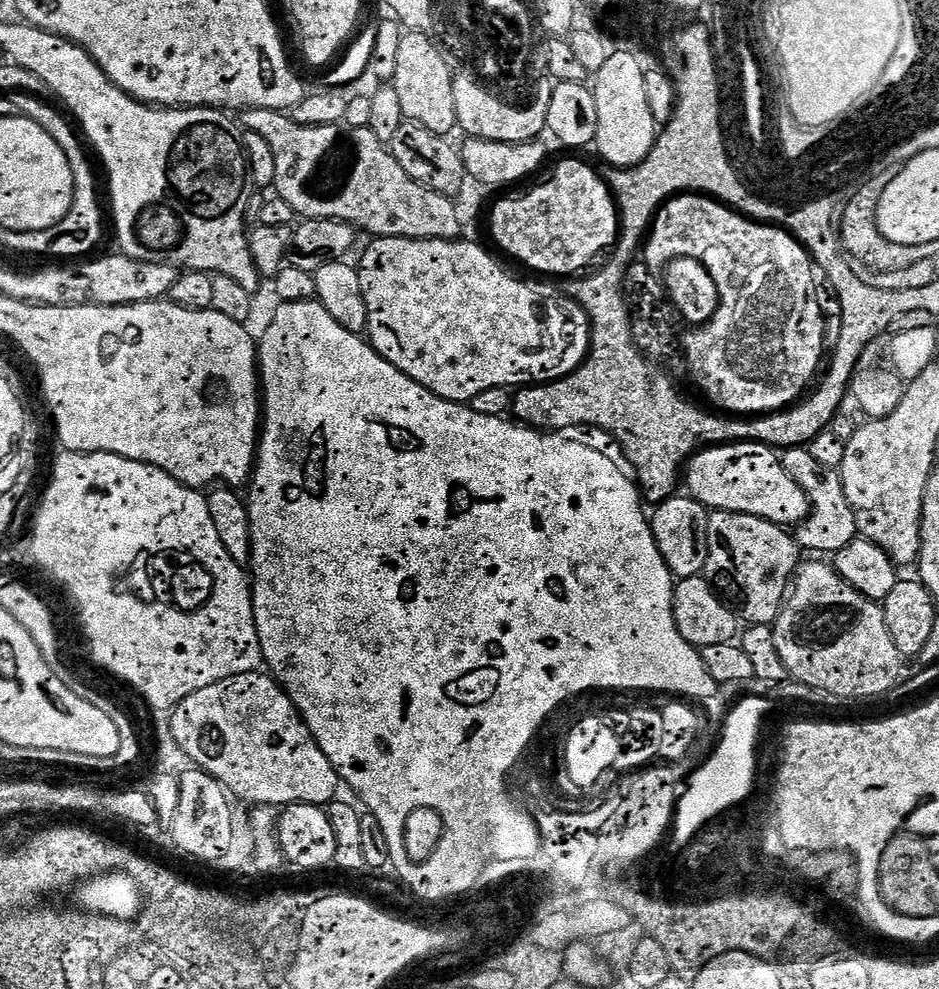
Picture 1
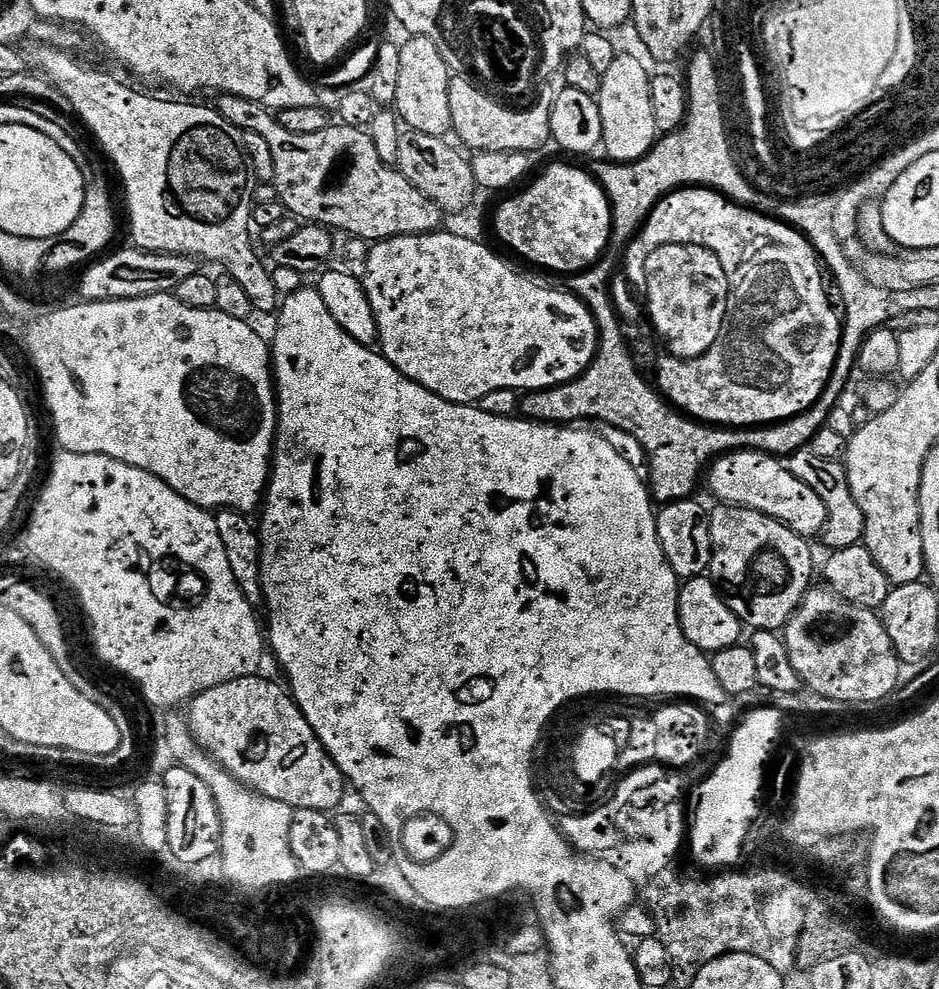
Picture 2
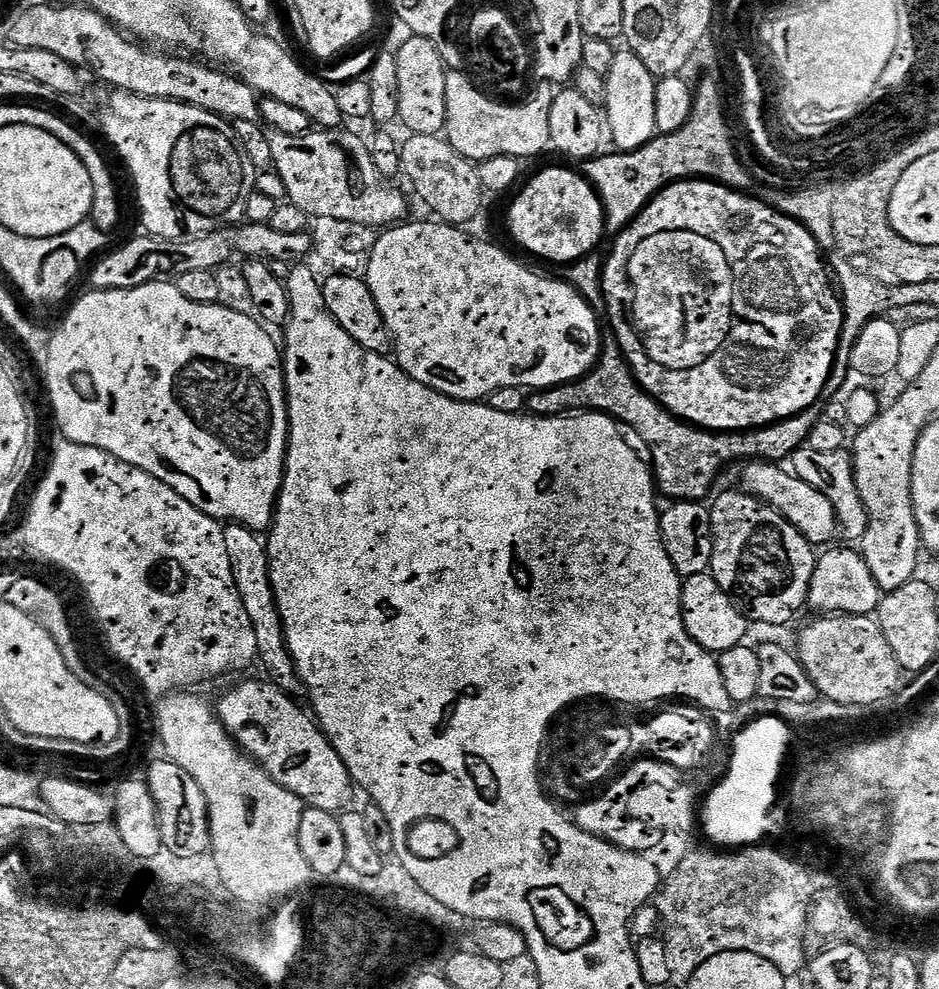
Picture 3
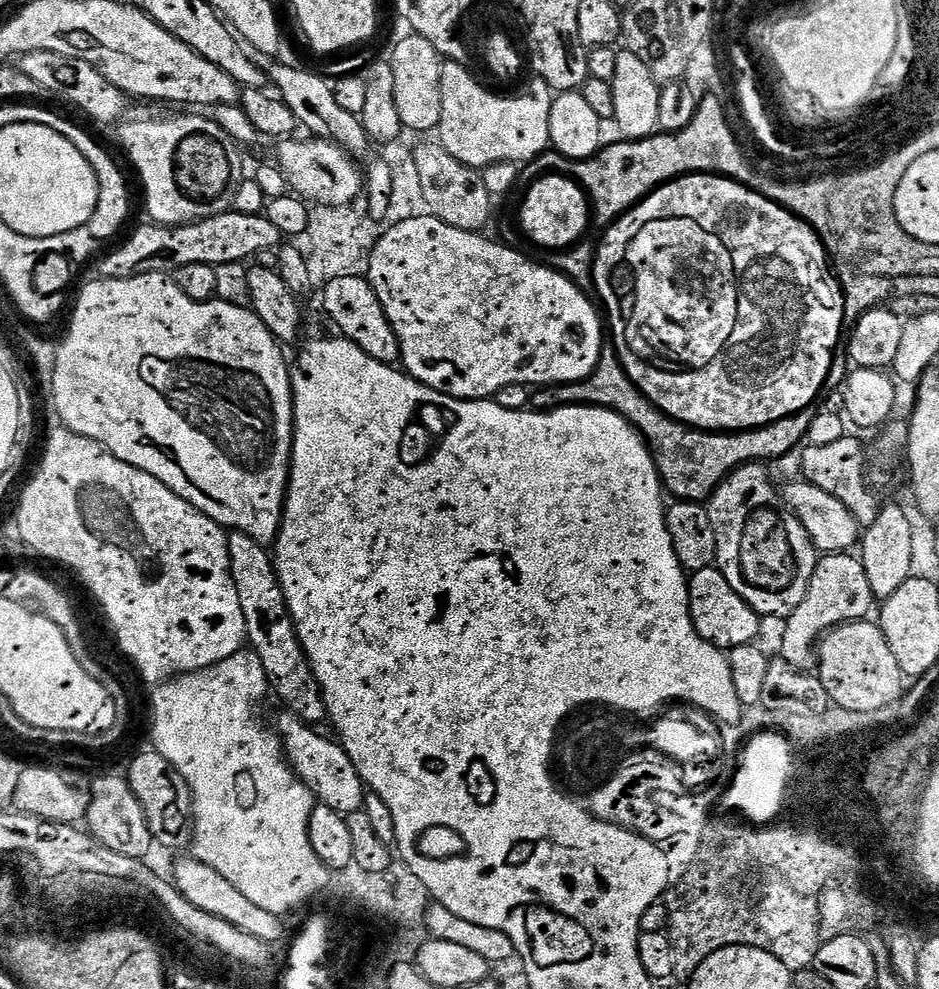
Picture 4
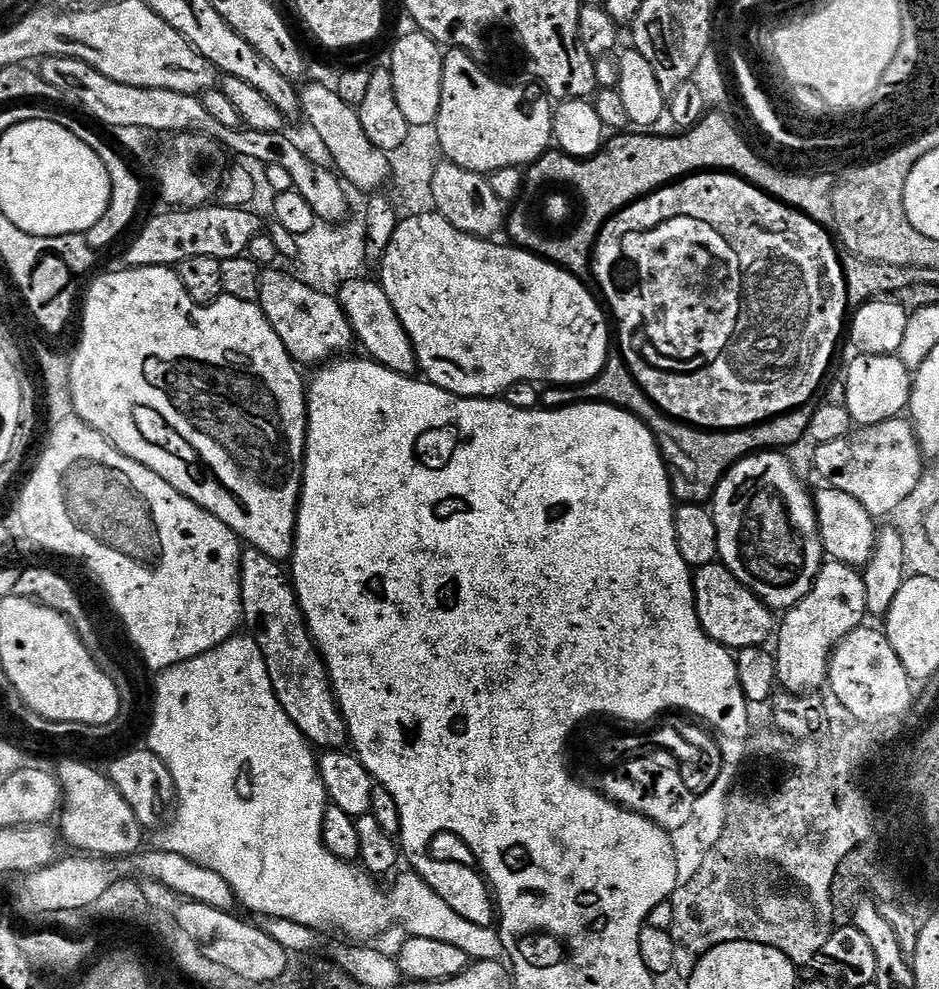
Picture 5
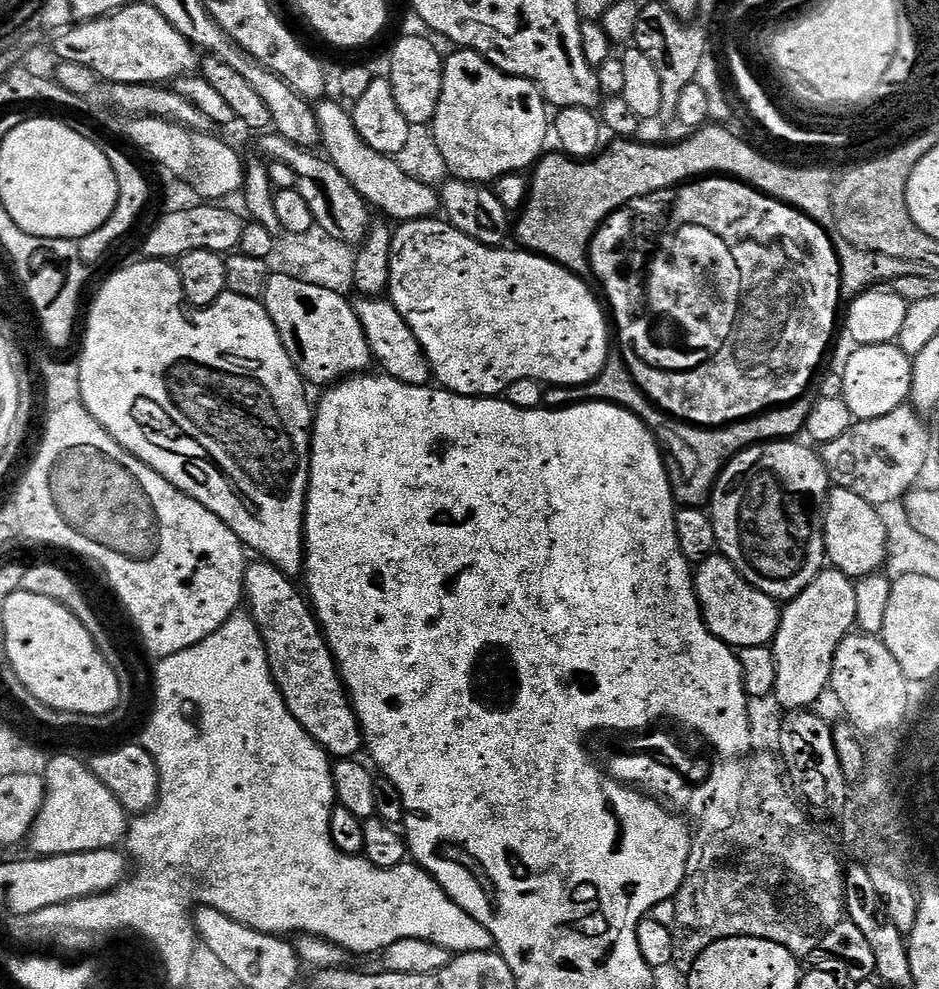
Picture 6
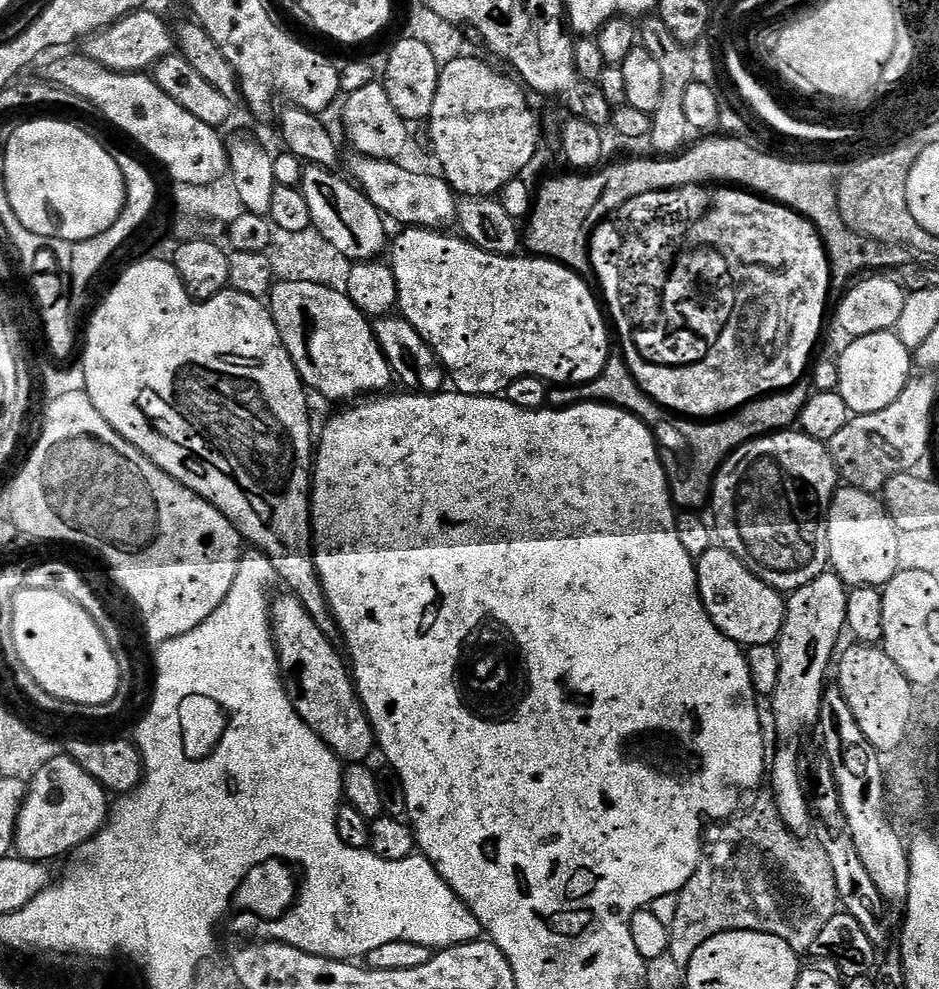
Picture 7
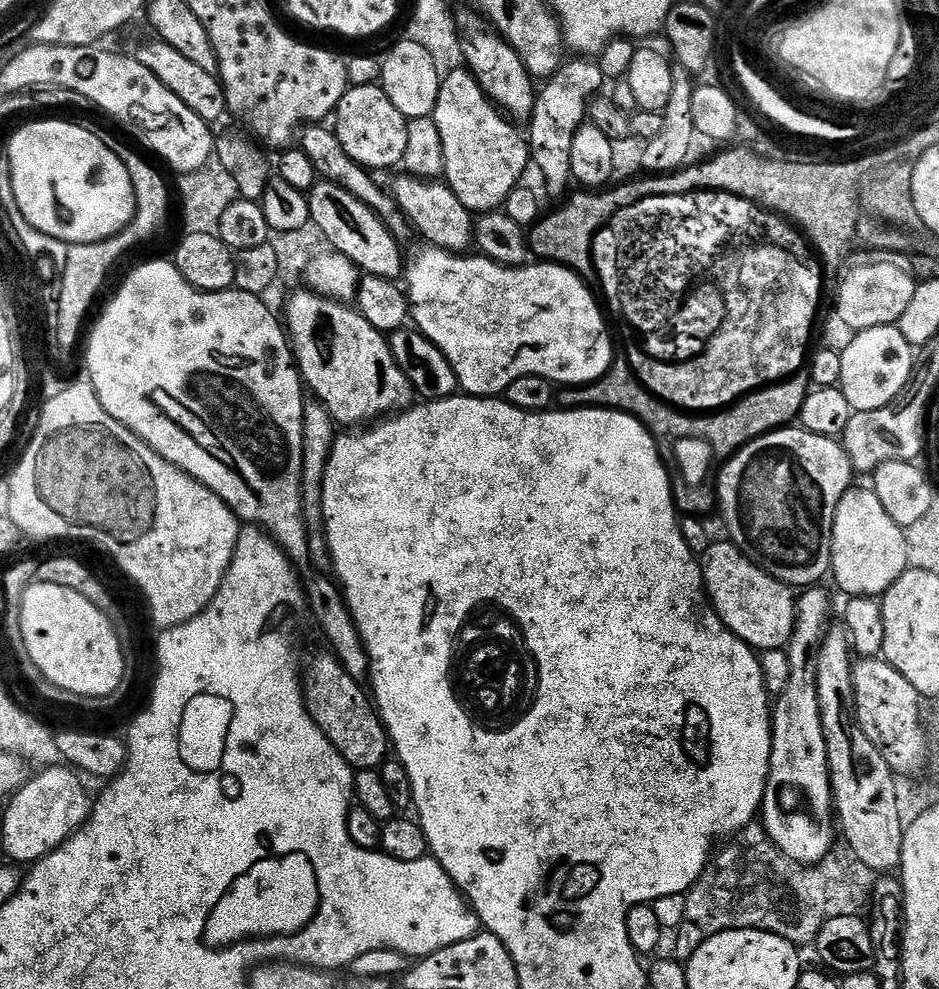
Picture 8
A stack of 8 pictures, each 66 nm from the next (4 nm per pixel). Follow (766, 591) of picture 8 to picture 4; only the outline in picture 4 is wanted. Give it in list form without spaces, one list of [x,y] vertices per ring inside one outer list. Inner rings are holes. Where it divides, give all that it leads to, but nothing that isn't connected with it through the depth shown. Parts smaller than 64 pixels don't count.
[[[703,568],[688,576],[690,614],[698,634],[706,638],[715,648],[727,650],[743,644],[751,644],[760,632],[762,618],[730,587],[730,582],[720,573],[719,568]]]

